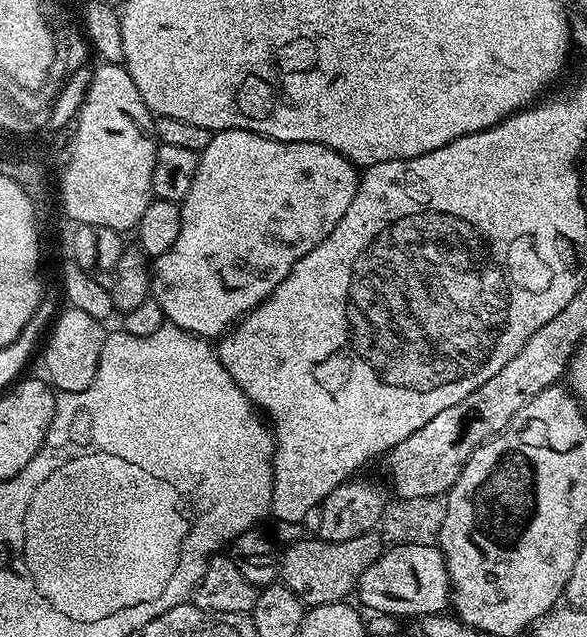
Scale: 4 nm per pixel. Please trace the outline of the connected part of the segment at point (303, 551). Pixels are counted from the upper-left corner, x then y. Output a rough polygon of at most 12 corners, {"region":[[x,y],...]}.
{"region":[[378,534],[299,539],[278,578],[308,608],[341,603],[381,554]]}

